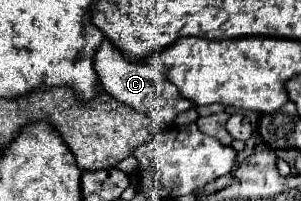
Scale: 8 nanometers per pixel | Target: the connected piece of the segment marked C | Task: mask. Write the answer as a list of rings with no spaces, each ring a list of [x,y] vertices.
[[[108,39],[102,41],[102,47],[98,49],[94,63],[96,63],[94,69],[98,71],[98,75],[102,79],[102,87],[120,103],[150,117],[150,121],[152,121],[152,125],[156,125],[156,129],[166,129],[178,113],[194,107],[194,103],[186,97],[182,97],[180,91],[176,91],[174,83],[170,83],[164,77],[166,67],[154,67],[154,65],[150,67],[148,63],[132,63]]]

